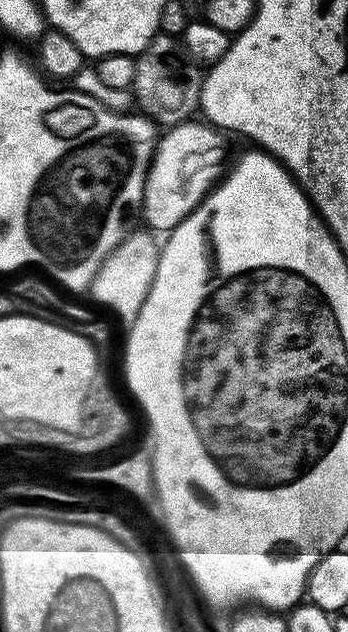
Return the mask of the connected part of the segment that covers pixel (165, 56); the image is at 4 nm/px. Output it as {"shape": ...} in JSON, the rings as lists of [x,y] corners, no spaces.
{"shape":[[[160,32],[135,58],[131,91],[134,105],[156,124],[181,123],[196,117],[203,80],[200,67],[185,57],[178,37]]]}

